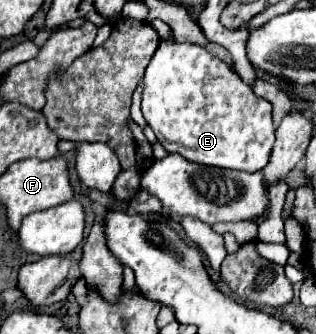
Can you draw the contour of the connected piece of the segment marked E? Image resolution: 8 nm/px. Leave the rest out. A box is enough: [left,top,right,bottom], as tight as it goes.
[141,44,275,172]

